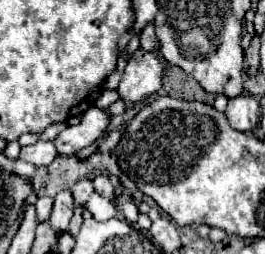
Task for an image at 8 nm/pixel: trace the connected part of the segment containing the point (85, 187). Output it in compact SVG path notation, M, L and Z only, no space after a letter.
M84 180L84 182L76 182L76 186L72 186L72 198L74 198L74 204L76 206L86 206L90 194L94 192L94 186L90 180Z

